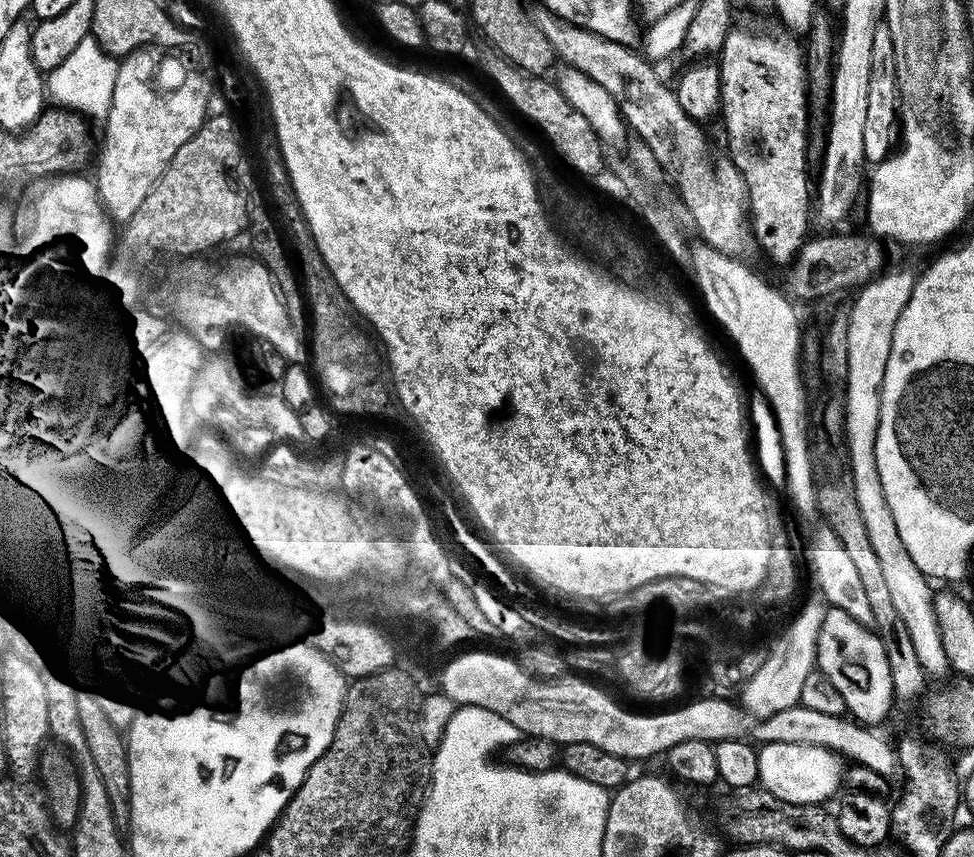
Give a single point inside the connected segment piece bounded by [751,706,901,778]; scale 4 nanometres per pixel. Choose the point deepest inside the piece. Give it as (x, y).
(796, 725)

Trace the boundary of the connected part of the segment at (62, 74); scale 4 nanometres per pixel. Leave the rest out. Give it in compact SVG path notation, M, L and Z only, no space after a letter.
M88 35L79 40L78 46L71 51L58 67L46 76L46 90L49 97L58 100L59 105L77 113L105 121L112 107L112 96L117 80L119 61L107 54L98 44L97 39Z

